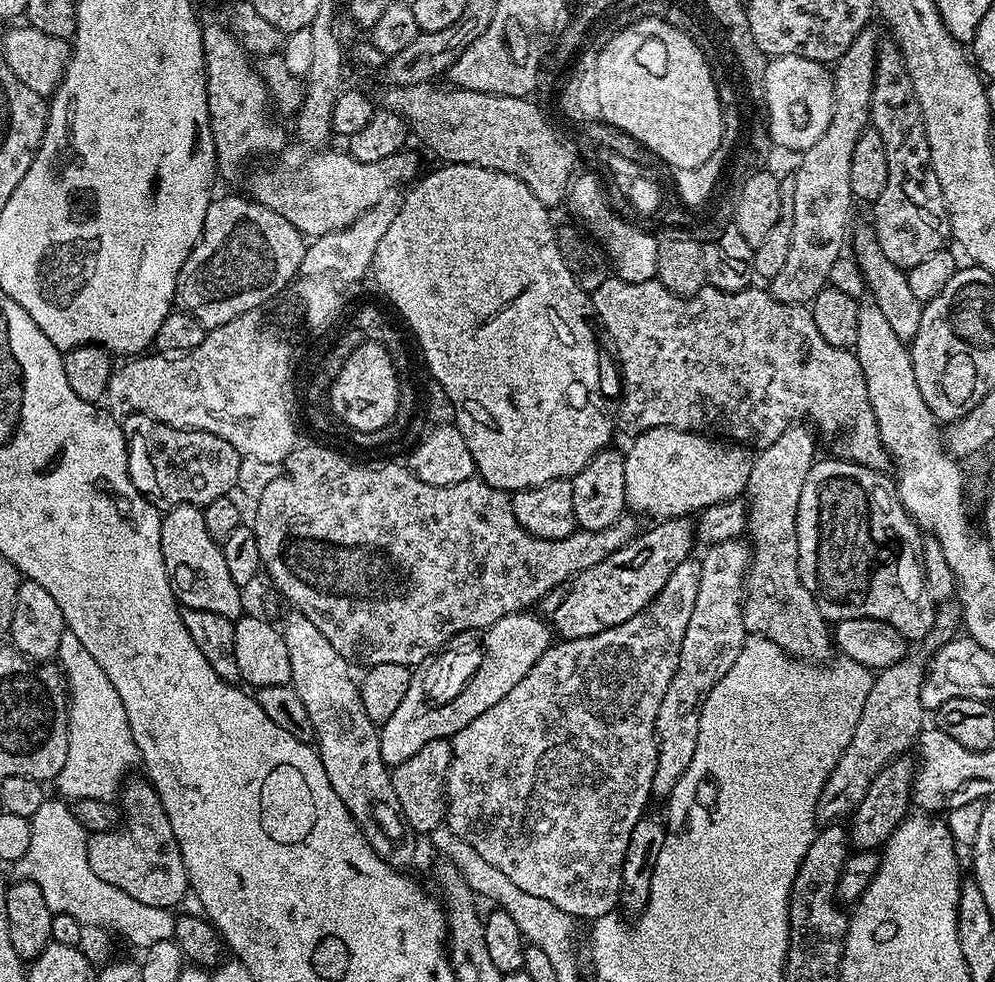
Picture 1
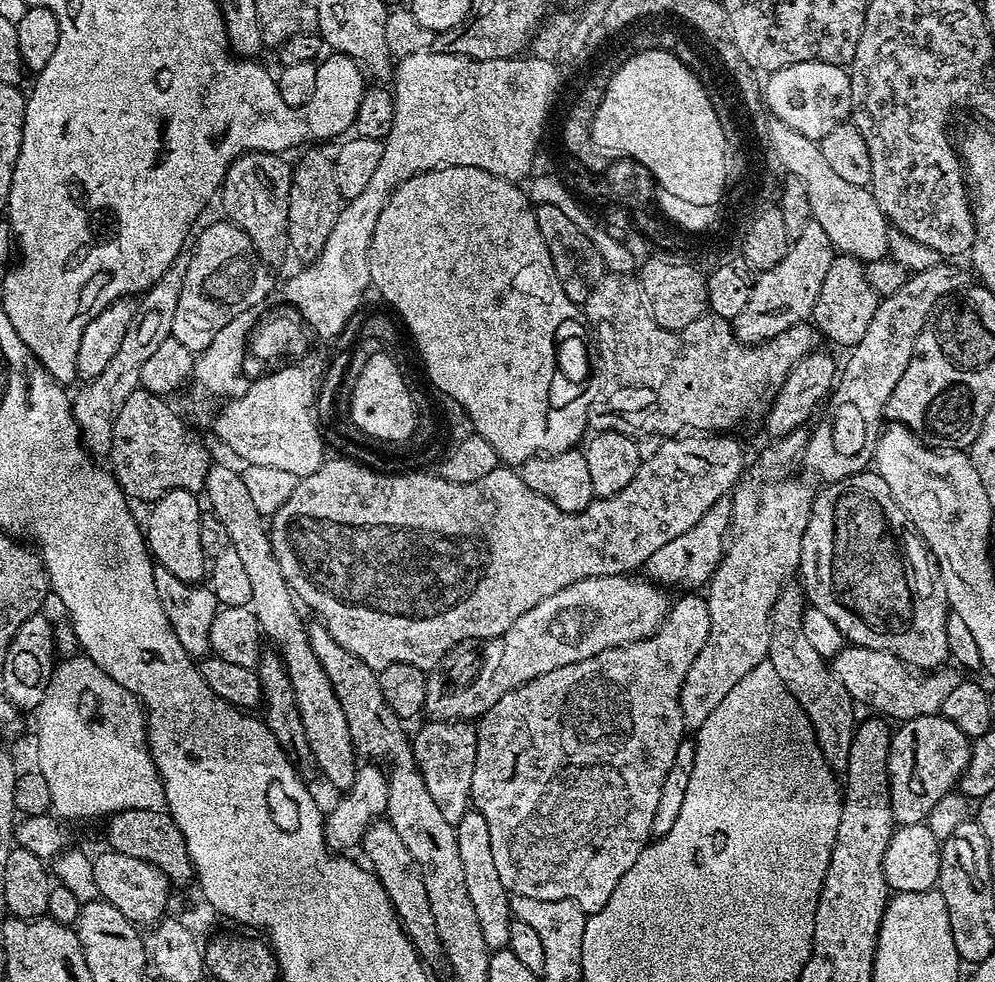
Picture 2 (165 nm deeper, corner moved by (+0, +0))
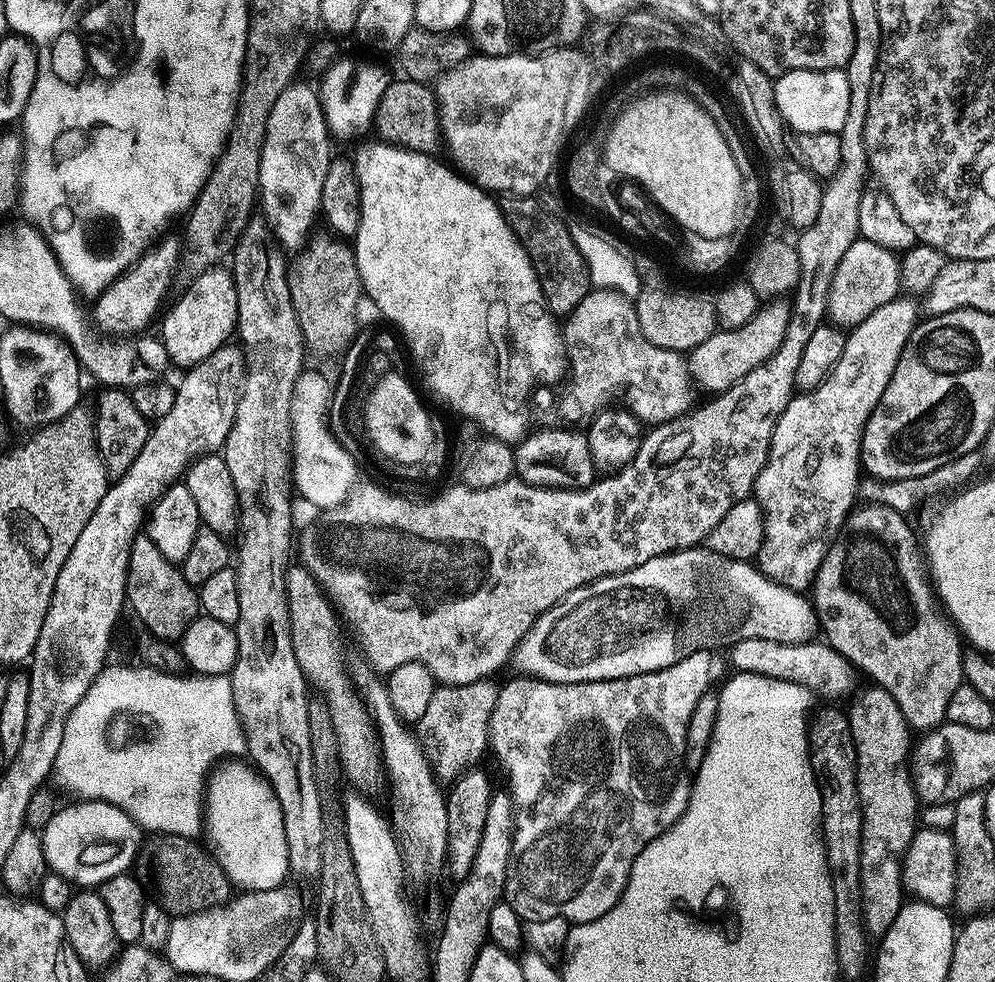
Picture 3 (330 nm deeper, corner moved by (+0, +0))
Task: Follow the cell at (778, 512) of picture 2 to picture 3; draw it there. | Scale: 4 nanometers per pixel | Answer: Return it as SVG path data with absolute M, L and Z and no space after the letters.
M901 294L886 302L886 306L878 306L878 310L874 310L866 322L851 329L847 333L848 341L842 350L842 358L838 358L830 374L817 388L808 392L797 391L774 426L766 466L762 466L754 489L754 498L764 511L764 545L758 557L758 567L769 578L790 590L803 593L813 587L828 553L828 545L841 535L857 503L856 483L862 477L860 434L870 414L878 406L894 374L894 366L898 366L898 358L921 319L922 313L912 300L915 299Z

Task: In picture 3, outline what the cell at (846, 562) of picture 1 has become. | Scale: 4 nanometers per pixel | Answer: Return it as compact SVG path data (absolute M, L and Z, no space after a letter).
M878 504L870 508L859 508L857 507L849 515L842 535L833 544L828 545L828 553L816 575L814 581L814 593L816 592L816 596L814 595L814 607L818 628L822 636L824 632L823 639L826 643L838 654L842 654L848 660L849 664L852 665L853 669L860 671L861 668L872 679L869 681L873 685L884 688L892 695L894 702L898 702L898 706L902 710L902 718L906 718L908 727L917 733L924 734L929 730L939 728L948 719L946 706L950 706L950 698L954 695L954 690L958 690L958 686L964 683L962 658L964 657L965 649L963 647L960 648L960 643L962 644L961 637L938 607L938 600L934 595L934 588L930 583L925 561L922 559L922 548L918 543L917 533L916 536L912 533L911 526L906 522L908 521L906 516L894 511L889 506L883 506L882 508Z

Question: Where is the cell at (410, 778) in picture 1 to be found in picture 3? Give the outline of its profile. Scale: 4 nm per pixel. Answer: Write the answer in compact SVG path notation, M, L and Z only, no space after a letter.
M491 679L470 682L469 684L446 684L438 686L434 690L434 698L430 698L429 705L426 706L426 714L418 721L419 727L424 727L423 735L432 739L432 744L436 749L431 749L430 759L434 765L436 774L443 780L455 781L464 775L469 768L477 763L476 760L490 748L490 725L492 723L492 711L498 702L500 688L492 685Z

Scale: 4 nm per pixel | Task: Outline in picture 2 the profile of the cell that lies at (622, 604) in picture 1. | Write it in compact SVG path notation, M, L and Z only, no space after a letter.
M731 495L718 498L706 514L686 534L678 534L678 538L666 542L666 546L654 550L650 558L644 563L643 571L647 579L653 584L663 586L665 589L684 588L680 590L700 590L707 585L716 573L716 568L720 565L720 559L724 557L726 547L726 537L728 526L732 522L732 498Z

